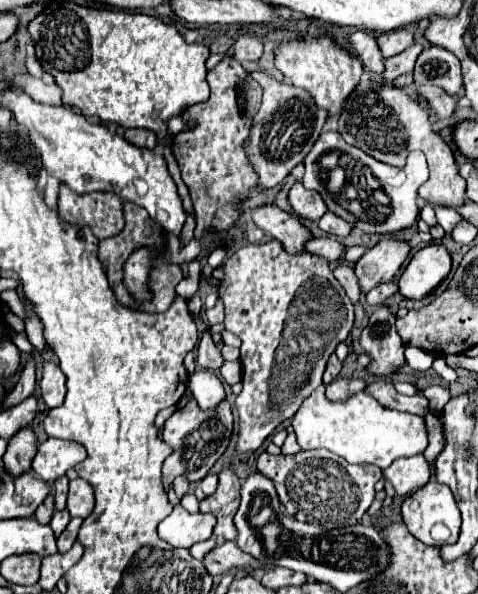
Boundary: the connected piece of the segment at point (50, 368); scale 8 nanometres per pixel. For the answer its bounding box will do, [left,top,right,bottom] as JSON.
[42,359,66,407]

